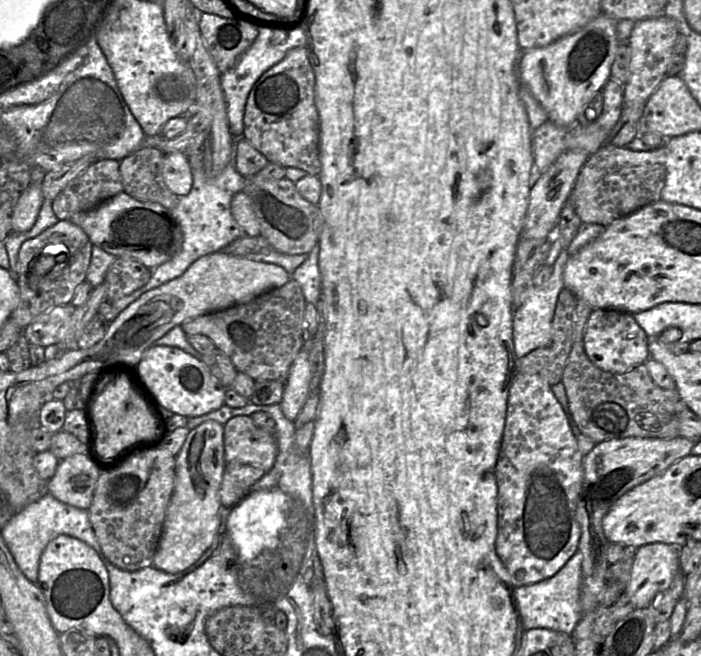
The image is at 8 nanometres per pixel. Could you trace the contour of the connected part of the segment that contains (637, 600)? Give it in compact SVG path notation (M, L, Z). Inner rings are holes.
M655 542L636 548L630 580L625 593L630 597L636 608L647 608L653 599L666 591L675 575L680 571L679 547Z

